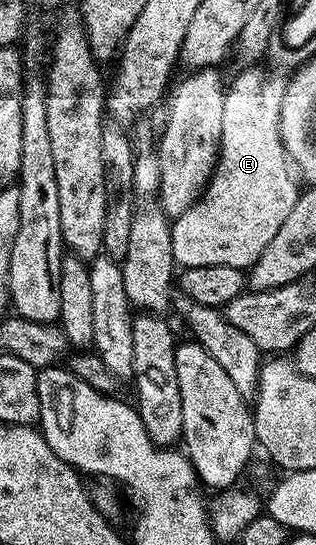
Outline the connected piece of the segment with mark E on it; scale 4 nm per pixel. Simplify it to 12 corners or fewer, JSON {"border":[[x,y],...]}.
{"border":[[286,83],[224,91],[209,185],[173,220],[179,268],[249,269],[300,194]]}

